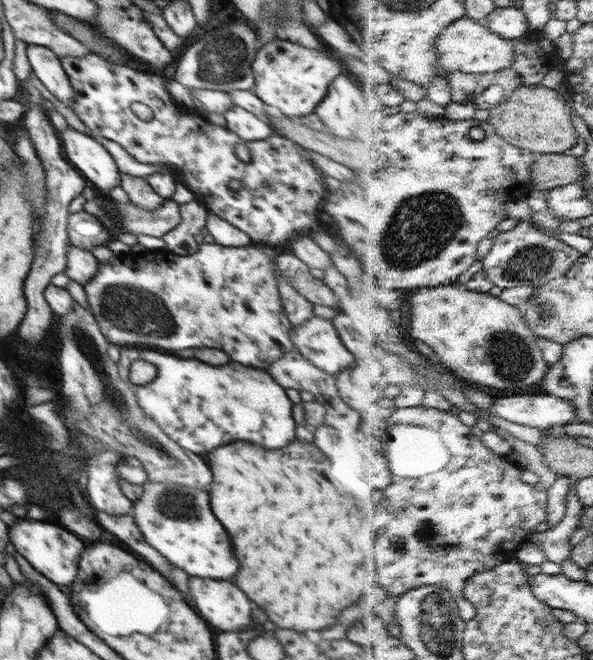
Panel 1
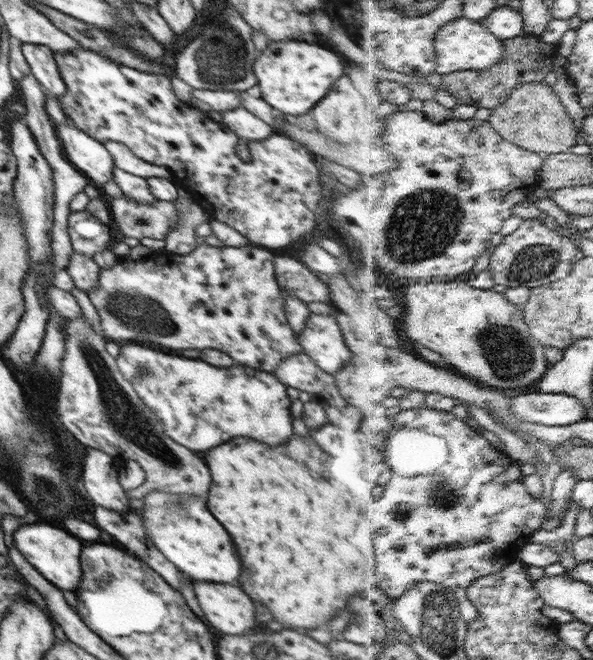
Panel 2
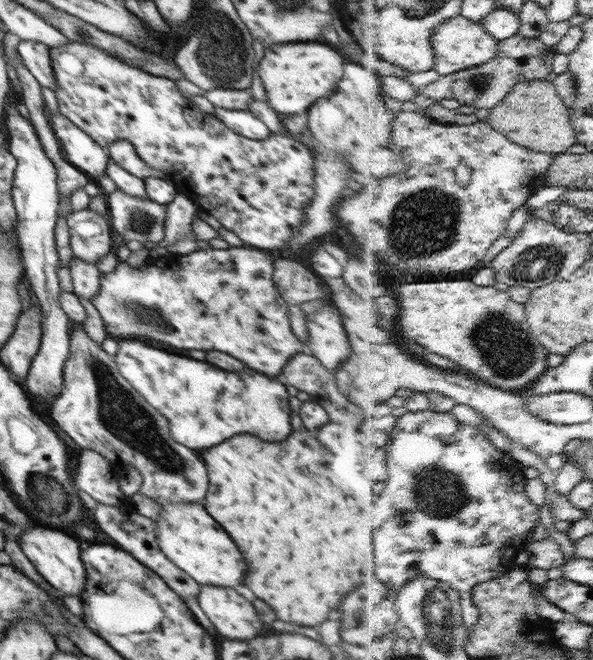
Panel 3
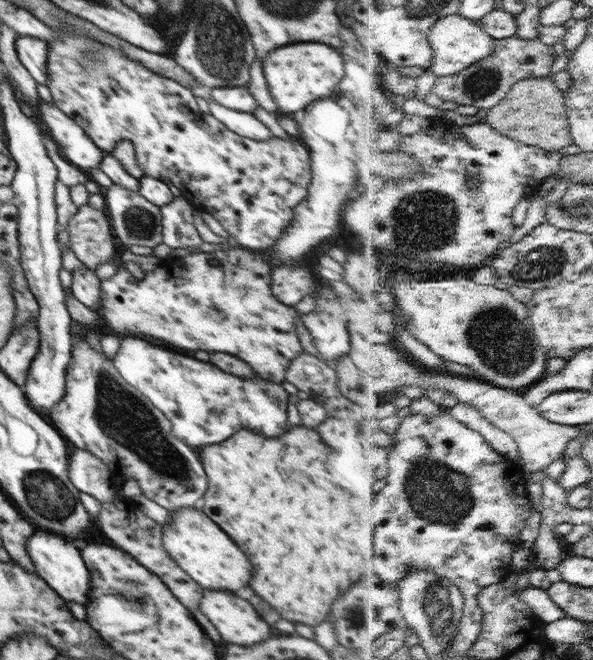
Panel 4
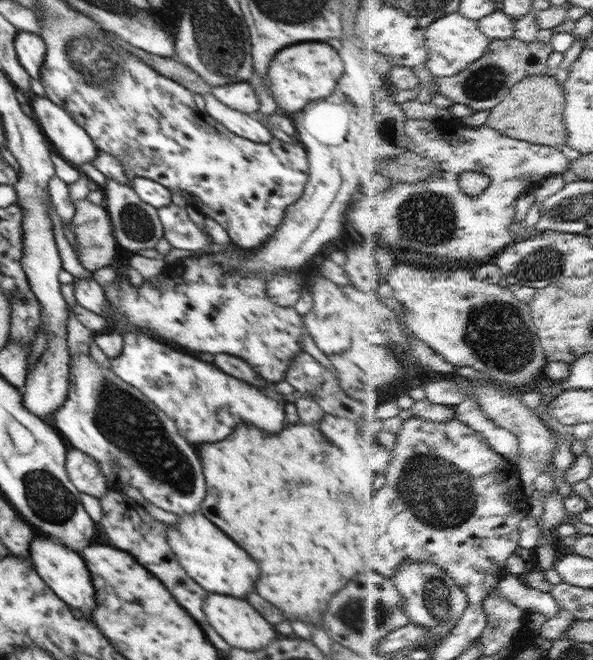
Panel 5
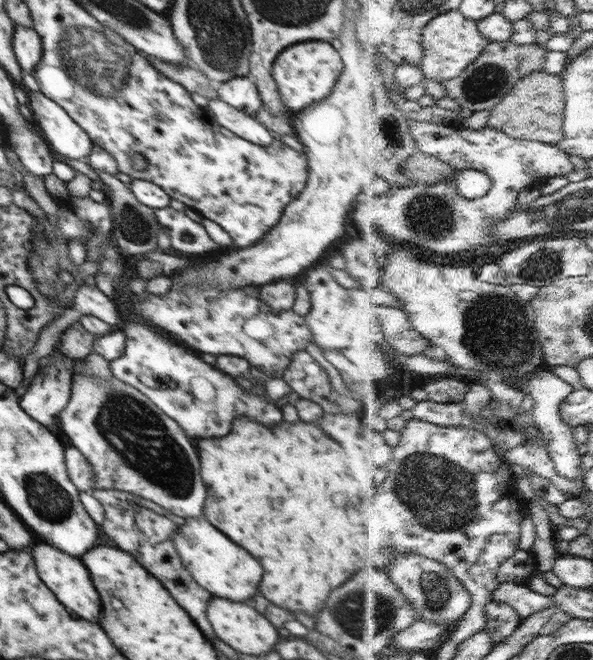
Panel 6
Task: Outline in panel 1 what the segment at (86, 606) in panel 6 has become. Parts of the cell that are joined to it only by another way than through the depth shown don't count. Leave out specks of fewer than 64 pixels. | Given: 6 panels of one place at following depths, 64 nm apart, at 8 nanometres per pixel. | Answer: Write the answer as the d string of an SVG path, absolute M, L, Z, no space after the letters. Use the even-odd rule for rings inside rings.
M31 515L19 518L11 527L8 526L8 536L14 548L22 555L40 574L58 586L75 586L79 571L79 560L84 550L82 538L66 530L58 523L46 523L34 520Z

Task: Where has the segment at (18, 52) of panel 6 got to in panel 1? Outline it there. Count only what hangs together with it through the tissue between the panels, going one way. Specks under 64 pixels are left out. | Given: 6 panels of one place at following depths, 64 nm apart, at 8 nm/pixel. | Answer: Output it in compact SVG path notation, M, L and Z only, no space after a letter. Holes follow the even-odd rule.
M28 45L25 54L36 78L46 86L46 90L72 108L72 105L76 103L76 92L62 68L58 56L49 48L38 45Z

